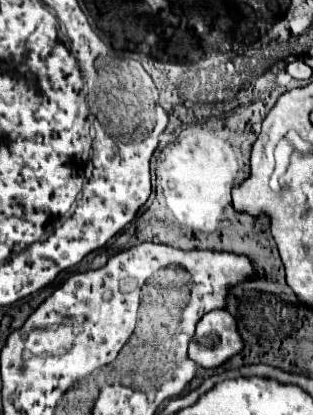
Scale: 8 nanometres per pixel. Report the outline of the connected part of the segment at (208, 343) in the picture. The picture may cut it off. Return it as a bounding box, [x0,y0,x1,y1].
[189,308,243,368]

